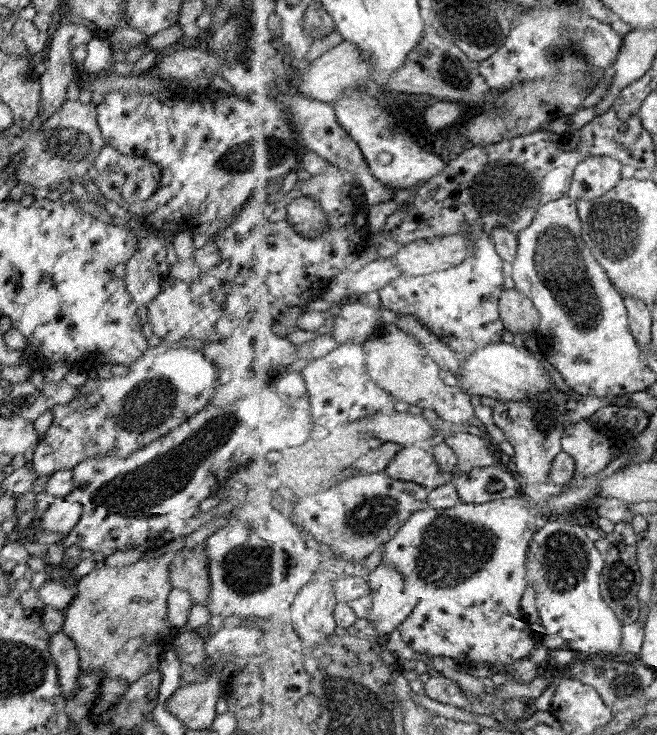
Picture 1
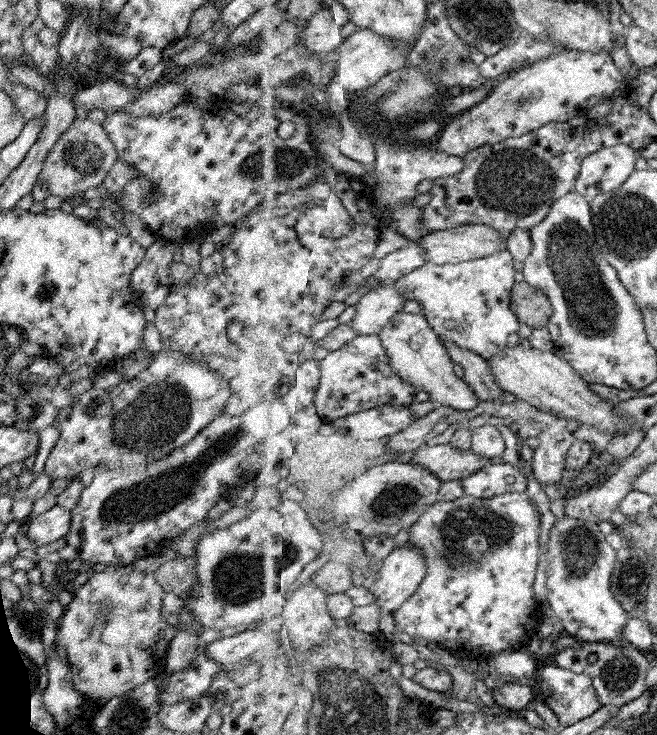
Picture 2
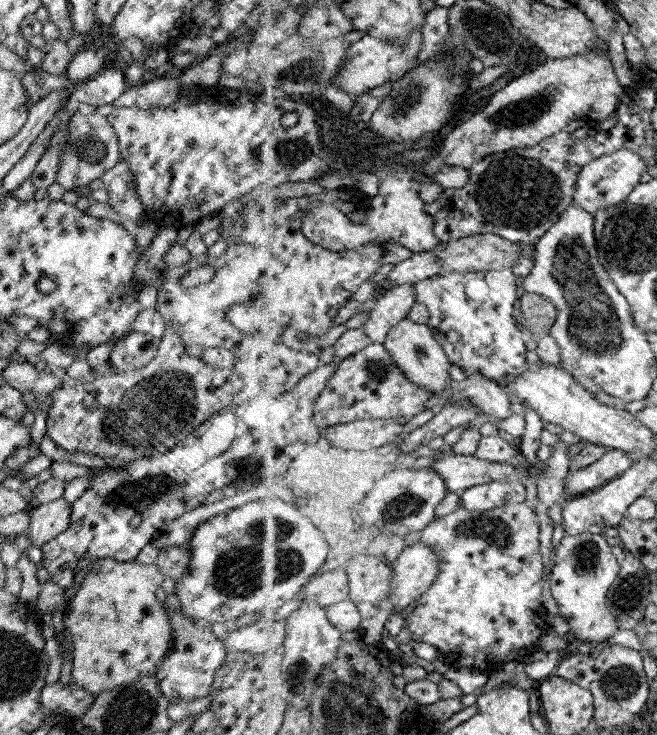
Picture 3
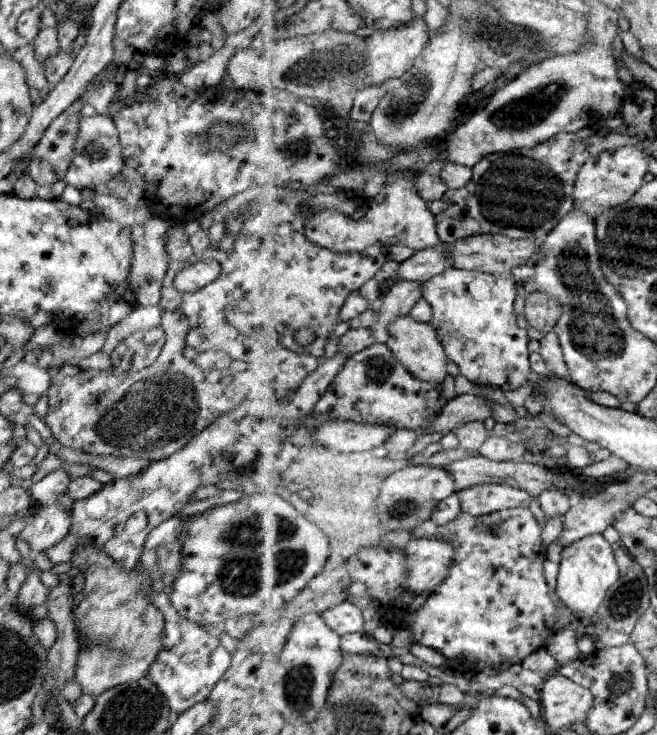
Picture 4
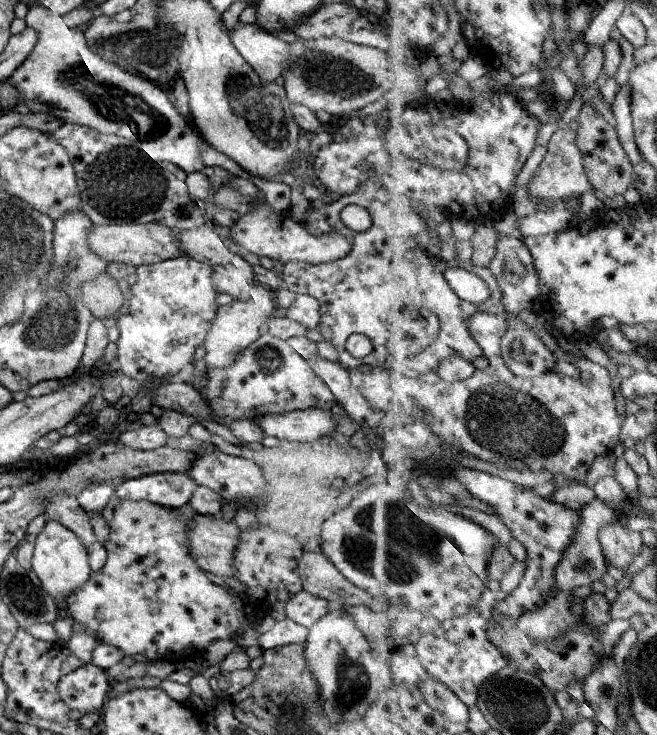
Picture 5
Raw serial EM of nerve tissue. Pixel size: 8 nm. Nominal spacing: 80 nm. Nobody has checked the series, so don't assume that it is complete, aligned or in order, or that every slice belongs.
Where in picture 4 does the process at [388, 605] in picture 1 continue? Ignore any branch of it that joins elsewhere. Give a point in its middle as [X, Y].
[431, 559]

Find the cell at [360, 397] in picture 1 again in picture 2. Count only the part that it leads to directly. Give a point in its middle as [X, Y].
[359, 378]

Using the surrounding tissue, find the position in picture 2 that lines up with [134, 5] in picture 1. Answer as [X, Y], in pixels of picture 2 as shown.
[142, 16]

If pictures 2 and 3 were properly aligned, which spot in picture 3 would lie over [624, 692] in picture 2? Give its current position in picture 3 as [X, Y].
[623, 701]

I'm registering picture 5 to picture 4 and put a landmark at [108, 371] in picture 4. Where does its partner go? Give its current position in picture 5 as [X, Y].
[556, 381]

